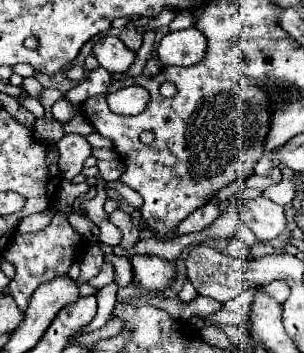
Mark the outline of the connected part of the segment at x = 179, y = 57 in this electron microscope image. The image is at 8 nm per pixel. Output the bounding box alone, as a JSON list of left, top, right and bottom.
[157,27,207,67]

